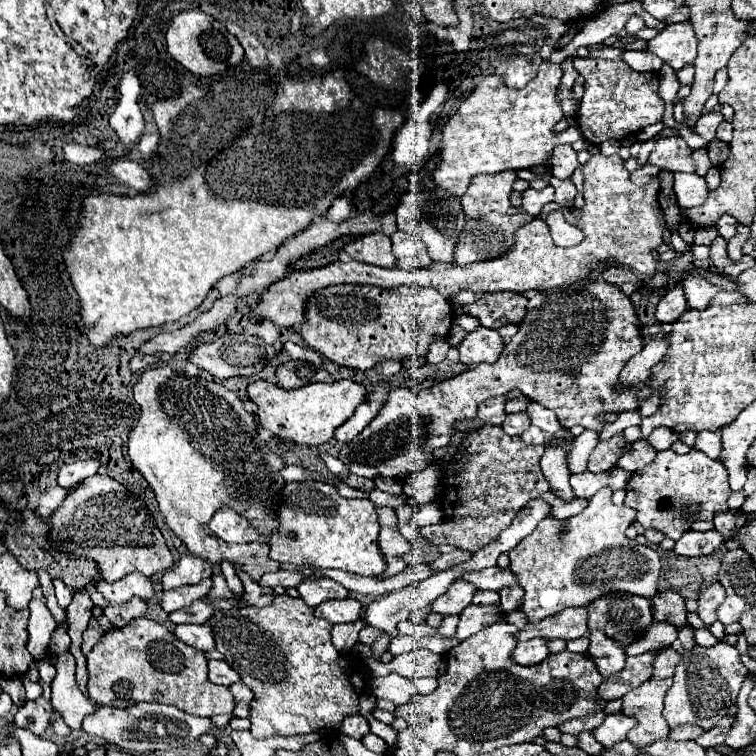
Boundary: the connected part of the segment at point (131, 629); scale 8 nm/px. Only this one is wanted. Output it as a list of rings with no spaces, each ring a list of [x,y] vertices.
[[[134,618],[128,626],[116,628],[112,632],[106,632],[98,644],[92,648],[90,654],[86,654],[86,668],[88,668],[88,694],[96,704],[104,706],[134,706],[138,702],[162,702],[162,704],[174,704],[180,710],[194,714],[194,716],[216,716],[218,714],[232,714],[234,710],[234,696],[226,686],[216,686],[208,682],[208,658],[200,650],[194,650],[192,646],[186,646],[182,640],[174,638],[174,634],[164,628],[162,624],[150,620],[150,618]]]

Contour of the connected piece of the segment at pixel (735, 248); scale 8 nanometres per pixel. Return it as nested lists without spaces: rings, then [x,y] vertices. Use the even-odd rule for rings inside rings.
[[[738,224],[738,234],[728,240],[728,256],[730,256],[734,262],[738,262],[738,260],[742,258],[742,246],[744,246],[748,234],[750,234],[750,228]]]

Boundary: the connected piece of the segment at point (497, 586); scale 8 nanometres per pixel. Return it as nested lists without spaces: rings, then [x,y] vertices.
[[[500,566],[480,570],[480,572],[470,572],[464,574],[462,578],[474,582],[480,590],[502,590],[506,586],[518,584],[518,576],[510,568],[500,568]]]

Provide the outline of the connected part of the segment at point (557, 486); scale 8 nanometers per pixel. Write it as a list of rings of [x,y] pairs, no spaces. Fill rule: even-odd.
[[[546,448],[544,456],[540,458],[540,466],[550,484],[550,492],[554,492],[564,502],[570,502],[570,500],[576,500],[578,496],[574,494],[574,490],[570,490],[566,456],[568,452],[562,448]]]

